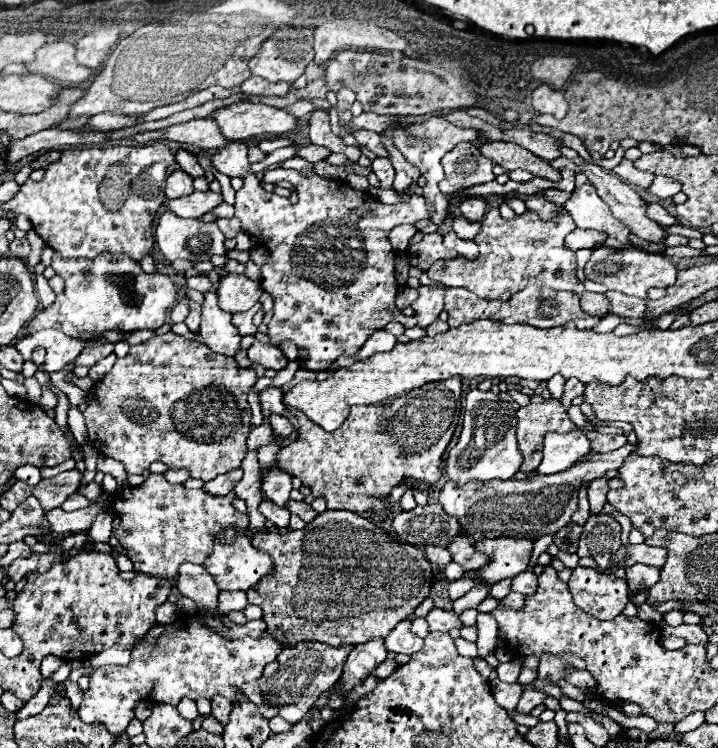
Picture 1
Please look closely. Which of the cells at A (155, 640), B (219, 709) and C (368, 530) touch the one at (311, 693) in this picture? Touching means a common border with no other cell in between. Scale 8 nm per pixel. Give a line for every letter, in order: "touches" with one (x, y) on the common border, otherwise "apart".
A: touches (260, 678)
B: apart
C: touches (318, 641)

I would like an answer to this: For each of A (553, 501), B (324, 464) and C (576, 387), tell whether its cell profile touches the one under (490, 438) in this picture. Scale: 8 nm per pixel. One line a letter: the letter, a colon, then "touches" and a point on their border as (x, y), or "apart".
A: touches (479, 481)
B: touches (443, 462)
C: apart

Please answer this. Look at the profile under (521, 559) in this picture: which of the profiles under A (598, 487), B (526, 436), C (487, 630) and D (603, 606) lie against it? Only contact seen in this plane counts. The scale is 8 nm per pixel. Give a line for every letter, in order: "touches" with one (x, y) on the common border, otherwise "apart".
A: apart
B: apart
C: apart
D: apart

